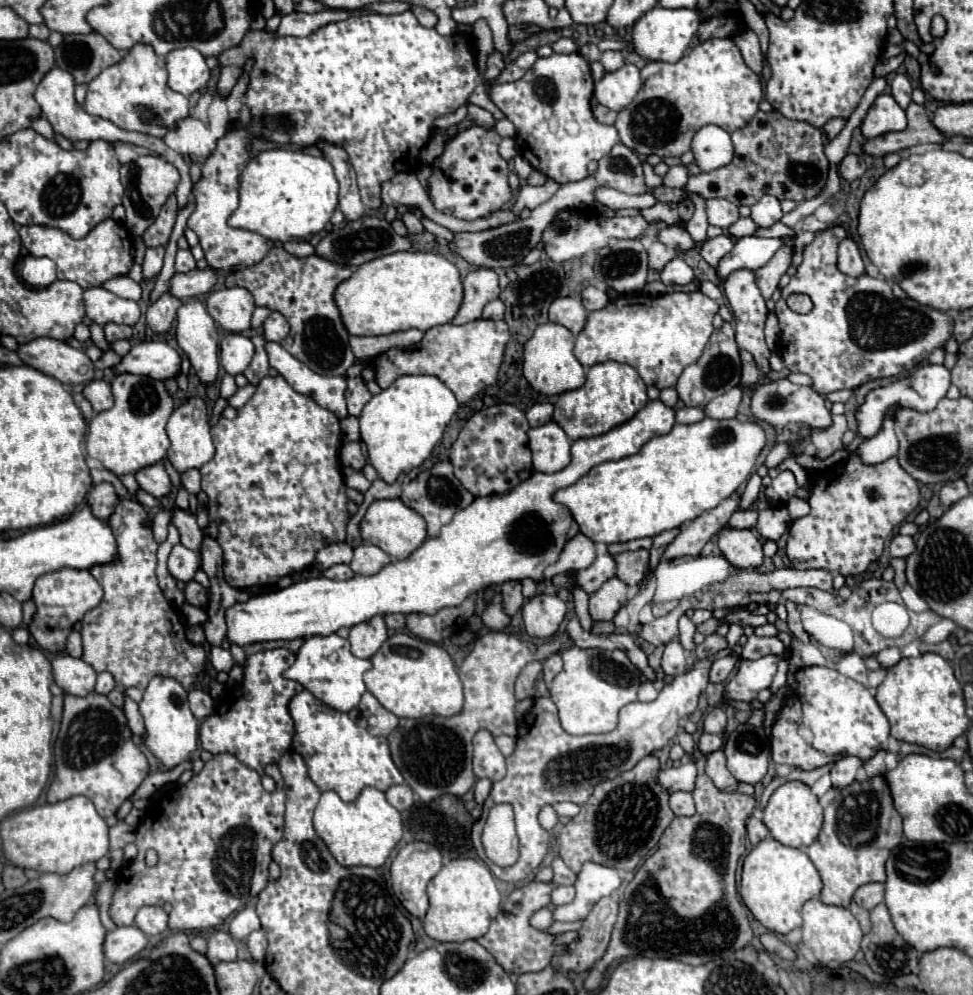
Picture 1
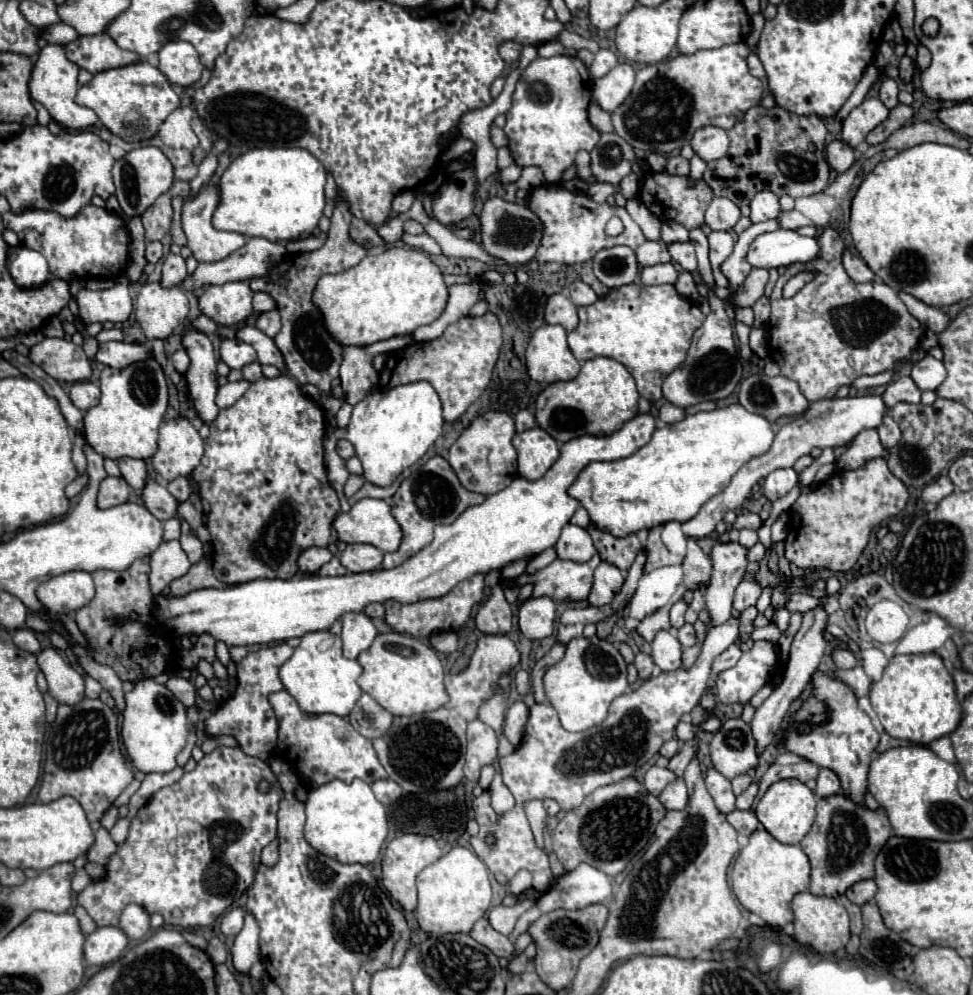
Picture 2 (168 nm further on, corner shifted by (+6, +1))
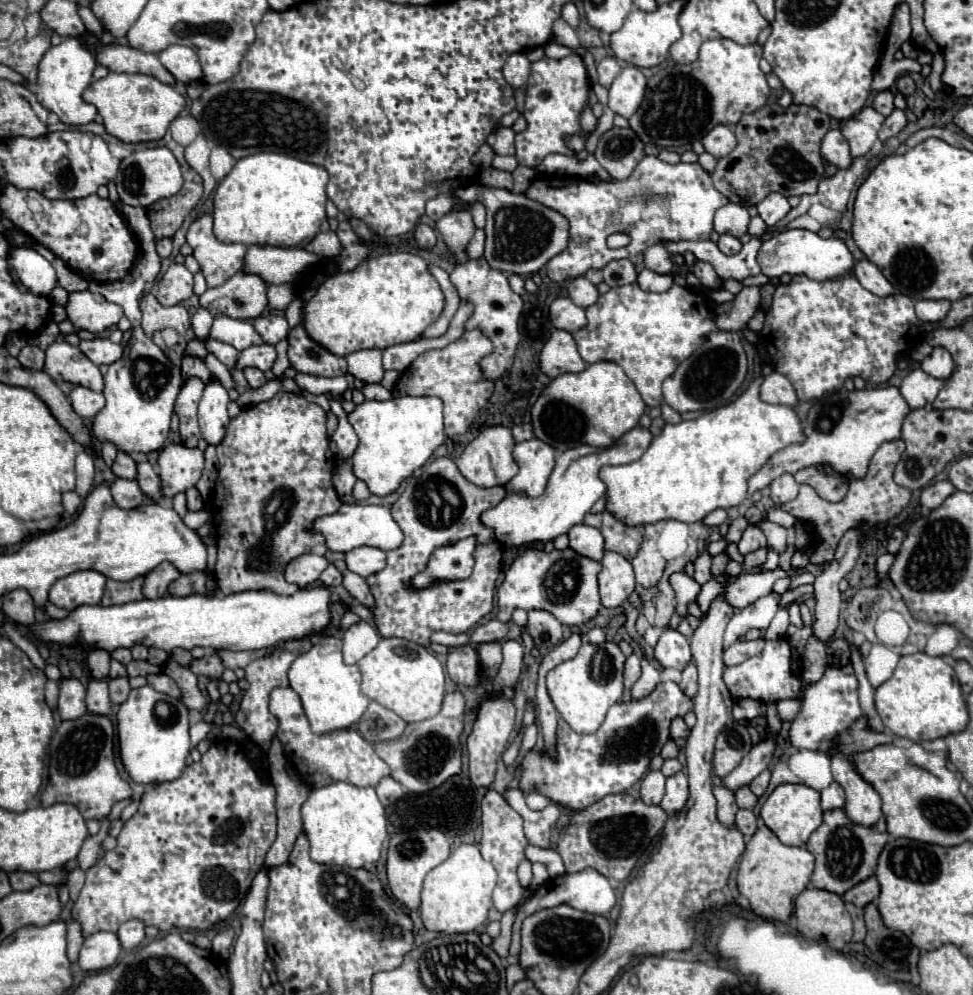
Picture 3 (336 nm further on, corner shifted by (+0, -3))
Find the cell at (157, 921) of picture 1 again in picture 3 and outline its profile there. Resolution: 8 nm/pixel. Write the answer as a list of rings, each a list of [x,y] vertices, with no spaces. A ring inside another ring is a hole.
[[[129,920],[125,924],[121,924],[119,932],[117,932],[123,950],[133,950],[135,946],[139,946],[145,938],[145,926],[139,920]]]

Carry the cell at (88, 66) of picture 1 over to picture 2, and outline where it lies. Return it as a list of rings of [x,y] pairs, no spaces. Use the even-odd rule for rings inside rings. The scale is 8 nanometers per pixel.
[[[107,34],[79,36],[65,44],[65,52],[73,64],[77,64],[81,70],[89,70],[91,74],[127,66],[139,60],[137,54],[119,48]]]

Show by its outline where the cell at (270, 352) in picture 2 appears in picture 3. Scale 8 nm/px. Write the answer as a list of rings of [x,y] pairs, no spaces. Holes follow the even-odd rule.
[[[217,316],[211,326],[209,336],[219,342],[231,344],[239,352],[253,344],[263,344],[261,336],[255,332],[255,328],[247,320],[235,320],[229,316]]]

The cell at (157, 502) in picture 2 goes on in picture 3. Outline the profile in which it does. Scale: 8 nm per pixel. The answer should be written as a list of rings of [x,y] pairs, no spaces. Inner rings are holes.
[[[137,462],[137,482],[149,498],[157,500],[161,496],[161,480],[149,462]]]

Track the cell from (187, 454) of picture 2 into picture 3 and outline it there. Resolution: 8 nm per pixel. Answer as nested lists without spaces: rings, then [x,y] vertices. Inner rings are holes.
[[[181,444],[165,446],[157,460],[163,496],[173,498],[175,494],[193,488],[201,478],[203,466],[205,460],[199,448],[185,448]]]

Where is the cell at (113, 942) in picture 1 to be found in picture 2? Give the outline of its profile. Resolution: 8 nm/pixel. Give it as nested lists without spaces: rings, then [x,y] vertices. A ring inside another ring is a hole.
[[[117,926],[97,928],[85,940],[85,948],[83,948],[85,962],[95,964],[95,966],[111,964],[121,956],[121,952],[127,948],[127,944],[129,944],[129,938],[121,928],[117,928]]]

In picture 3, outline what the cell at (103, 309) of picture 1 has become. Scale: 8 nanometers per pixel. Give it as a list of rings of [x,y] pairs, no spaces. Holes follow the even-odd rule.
[[[87,290],[69,292],[65,310],[75,330],[87,330],[93,334],[101,334],[105,328],[117,324],[123,318],[121,306],[111,304],[101,294],[93,294]]]

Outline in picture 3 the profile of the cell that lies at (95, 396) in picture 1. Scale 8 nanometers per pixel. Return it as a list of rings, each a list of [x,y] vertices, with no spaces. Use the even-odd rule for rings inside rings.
[[[75,386],[69,394],[69,400],[71,400],[75,414],[85,418],[85,420],[91,420],[105,406],[103,394],[97,394],[85,386]]]

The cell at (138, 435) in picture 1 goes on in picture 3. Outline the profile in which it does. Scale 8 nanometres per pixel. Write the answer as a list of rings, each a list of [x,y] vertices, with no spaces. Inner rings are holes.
[[[141,328],[131,330],[131,340],[125,348],[125,354],[121,356],[119,362],[113,362],[105,374],[105,408],[93,418],[93,436],[101,442],[113,442],[119,450],[123,452],[155,452],[161,450],[167,436],[169,436],[169,424],[171,424],[171,414],[175,406],[175,398],[183,386],[183,376],[179,366],[171,364],[171,360],[163,354],[159,346],[153,344],[149,336]]]

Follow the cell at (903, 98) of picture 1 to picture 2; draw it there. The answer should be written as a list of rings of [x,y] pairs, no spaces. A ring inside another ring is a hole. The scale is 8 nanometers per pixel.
[[[885,76],[885,78],[883,78],[883,84],[881,84],[881,90],[879,90],[879,100],[891,110],[891,108],[895,108],[895,106],[899,104],[897,96],[899,96],[899,86],[897,86],[897,82],[895,82],[893,78]]]

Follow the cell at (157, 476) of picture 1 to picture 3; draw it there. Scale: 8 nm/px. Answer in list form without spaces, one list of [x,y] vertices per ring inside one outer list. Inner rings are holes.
[[[117,452],[117,458],[115,458],[111,470],[113,470],[115,476],[127,478],[127,480],[135,480],[135,476],[137,476],[135,460],[129,454],[125,454],[125,452]]]

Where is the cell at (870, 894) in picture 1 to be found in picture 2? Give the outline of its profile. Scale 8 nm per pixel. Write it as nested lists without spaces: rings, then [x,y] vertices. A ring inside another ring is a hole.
[[[861,880],[859,884],[853,884],[849,890],[847,890],[847,898],[857,904],[857,906],[863,906],[867,902],[871,902],[875,898],[875,892],[877,892],[877,886],[873,880]]]

